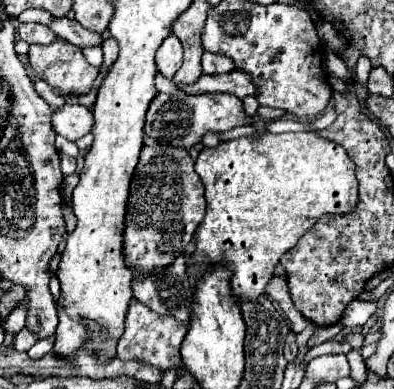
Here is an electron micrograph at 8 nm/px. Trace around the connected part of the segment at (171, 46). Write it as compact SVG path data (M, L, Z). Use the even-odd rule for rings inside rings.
M167 36L165 42L161 44L161 48L157 50L157 68L165 78L173 78L175 72L179 70L179 64L183 62L183 46L179 42L177 36Z

